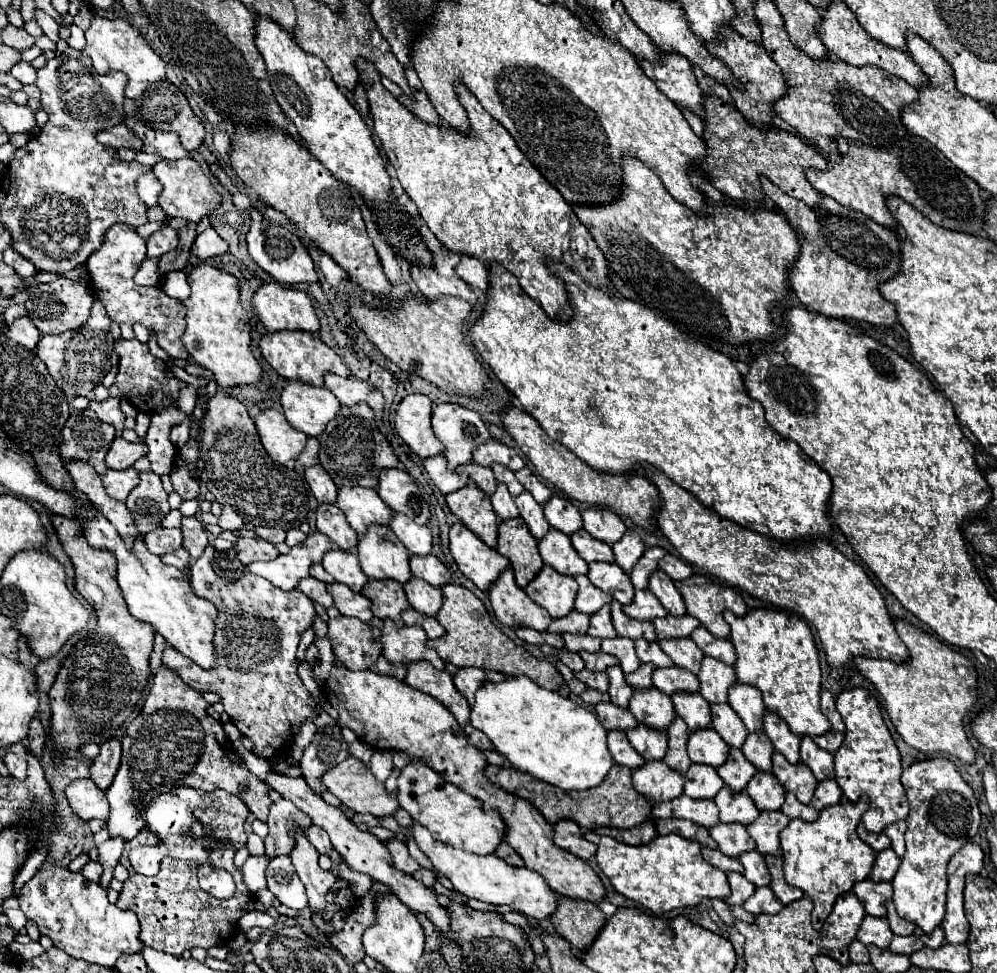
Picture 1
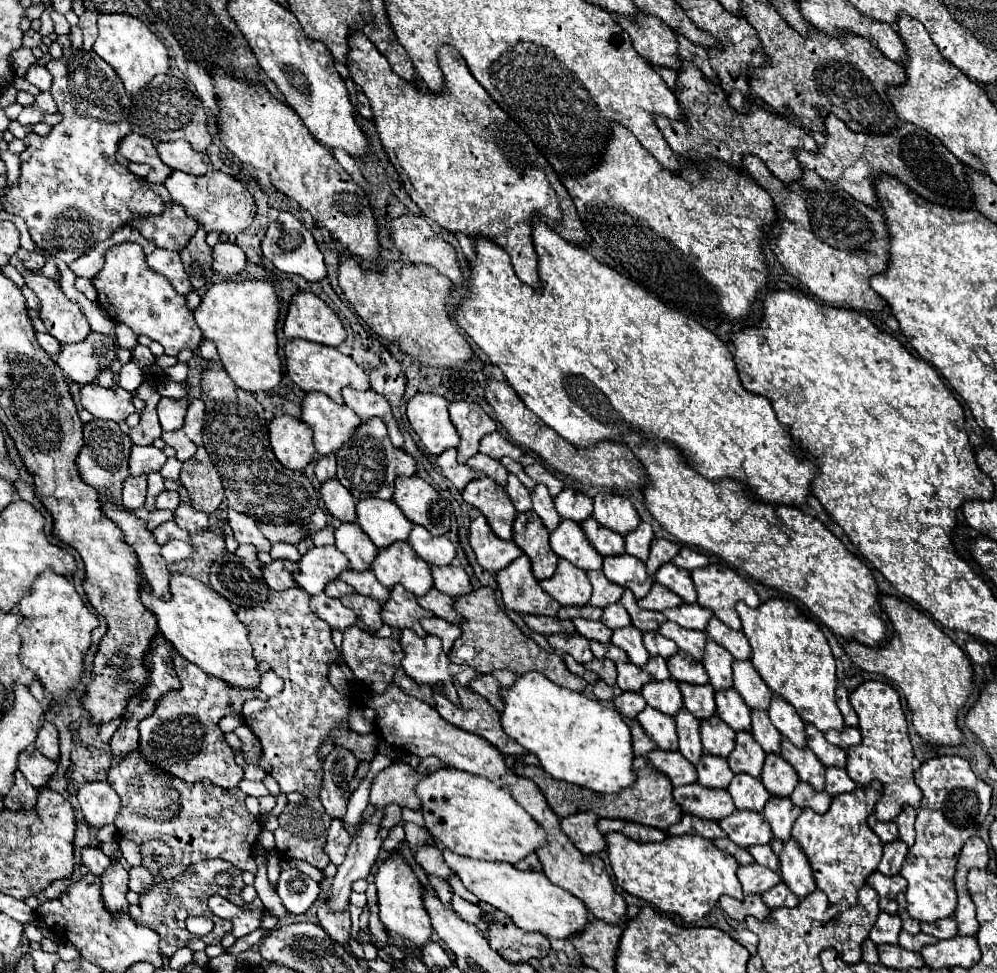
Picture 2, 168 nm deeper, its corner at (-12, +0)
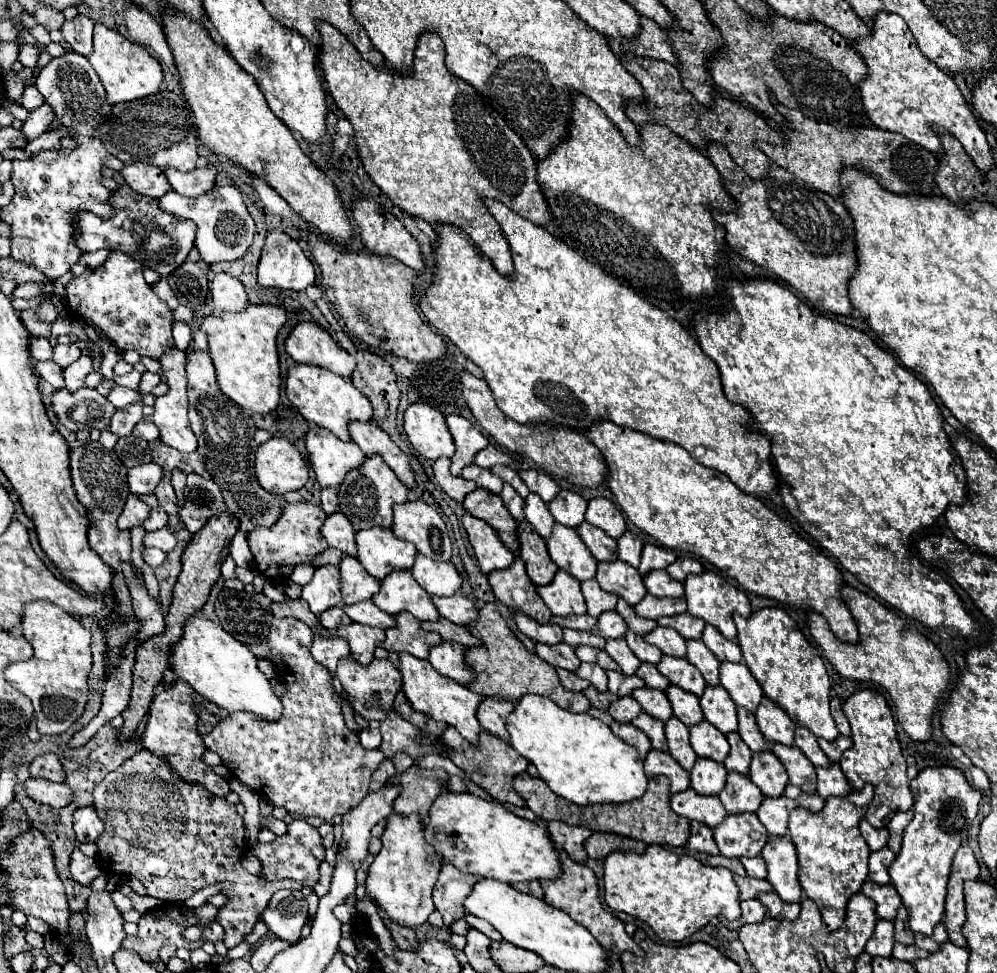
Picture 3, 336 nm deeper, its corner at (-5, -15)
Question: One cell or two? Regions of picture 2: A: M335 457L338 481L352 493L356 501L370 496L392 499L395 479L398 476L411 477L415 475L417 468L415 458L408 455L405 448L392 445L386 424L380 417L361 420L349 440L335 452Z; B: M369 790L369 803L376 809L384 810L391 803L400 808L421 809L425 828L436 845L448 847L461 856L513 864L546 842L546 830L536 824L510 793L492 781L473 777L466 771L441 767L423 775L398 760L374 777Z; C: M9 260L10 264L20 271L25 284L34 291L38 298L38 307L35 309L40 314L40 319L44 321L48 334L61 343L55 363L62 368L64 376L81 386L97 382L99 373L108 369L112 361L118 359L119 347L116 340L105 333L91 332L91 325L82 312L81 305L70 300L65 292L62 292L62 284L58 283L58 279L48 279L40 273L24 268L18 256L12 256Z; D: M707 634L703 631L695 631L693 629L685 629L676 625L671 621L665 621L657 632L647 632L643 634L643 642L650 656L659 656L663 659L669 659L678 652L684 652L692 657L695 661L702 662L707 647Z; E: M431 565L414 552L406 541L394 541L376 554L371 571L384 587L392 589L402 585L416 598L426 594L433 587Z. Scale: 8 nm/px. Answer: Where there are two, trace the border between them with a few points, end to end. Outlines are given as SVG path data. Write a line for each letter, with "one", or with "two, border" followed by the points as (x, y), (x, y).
A: one
B: two, border (424, 775), (413, 788), (414, 794), (418, 798), (419, 808)
C: two, border (90, 331), (78, 342), (61, 345)
D: two, border (656, 632), (669, 638), (680, 650)
E: one

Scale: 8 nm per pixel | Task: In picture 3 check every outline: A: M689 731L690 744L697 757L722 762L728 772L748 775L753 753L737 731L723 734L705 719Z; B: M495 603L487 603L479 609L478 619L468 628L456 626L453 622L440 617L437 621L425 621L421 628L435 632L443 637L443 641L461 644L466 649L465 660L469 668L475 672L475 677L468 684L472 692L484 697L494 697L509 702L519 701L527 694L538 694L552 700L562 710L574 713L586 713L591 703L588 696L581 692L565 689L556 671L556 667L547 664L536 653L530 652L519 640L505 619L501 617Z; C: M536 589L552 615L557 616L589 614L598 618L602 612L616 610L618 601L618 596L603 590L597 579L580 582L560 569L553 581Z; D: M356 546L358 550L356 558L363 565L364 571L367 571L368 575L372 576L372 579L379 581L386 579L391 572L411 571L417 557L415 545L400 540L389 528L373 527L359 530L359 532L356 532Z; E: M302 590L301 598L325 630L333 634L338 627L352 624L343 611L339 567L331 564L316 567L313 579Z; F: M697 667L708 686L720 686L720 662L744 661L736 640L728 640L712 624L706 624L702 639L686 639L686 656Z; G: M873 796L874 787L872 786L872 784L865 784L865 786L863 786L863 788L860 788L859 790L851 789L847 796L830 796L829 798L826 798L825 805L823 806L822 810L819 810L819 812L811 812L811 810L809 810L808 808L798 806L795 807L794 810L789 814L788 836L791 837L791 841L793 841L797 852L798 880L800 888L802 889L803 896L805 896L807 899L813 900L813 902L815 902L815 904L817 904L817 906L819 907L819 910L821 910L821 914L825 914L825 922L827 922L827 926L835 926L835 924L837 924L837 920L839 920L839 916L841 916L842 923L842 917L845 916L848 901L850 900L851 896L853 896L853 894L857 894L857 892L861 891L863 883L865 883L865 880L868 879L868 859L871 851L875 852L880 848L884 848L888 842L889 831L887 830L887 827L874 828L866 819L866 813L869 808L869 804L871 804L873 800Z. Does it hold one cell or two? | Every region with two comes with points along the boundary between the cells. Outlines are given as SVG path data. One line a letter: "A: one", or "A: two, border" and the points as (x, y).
A: two, border (726, 734), (725, 737), (729, 748), (722, 762)
B: two, border (467, 629), (481, 643), (466, 649)
C: two, border (580, 582), (580, 590), (587, 613)
D: one
E: two, border (342, 606), (334, 605), (329, 607), (318, 617)
F: two, border (702, 638), (704, 645), (720, 661)
G: two, border (865, 817), (858, 824), (858, 830), (871, 850)

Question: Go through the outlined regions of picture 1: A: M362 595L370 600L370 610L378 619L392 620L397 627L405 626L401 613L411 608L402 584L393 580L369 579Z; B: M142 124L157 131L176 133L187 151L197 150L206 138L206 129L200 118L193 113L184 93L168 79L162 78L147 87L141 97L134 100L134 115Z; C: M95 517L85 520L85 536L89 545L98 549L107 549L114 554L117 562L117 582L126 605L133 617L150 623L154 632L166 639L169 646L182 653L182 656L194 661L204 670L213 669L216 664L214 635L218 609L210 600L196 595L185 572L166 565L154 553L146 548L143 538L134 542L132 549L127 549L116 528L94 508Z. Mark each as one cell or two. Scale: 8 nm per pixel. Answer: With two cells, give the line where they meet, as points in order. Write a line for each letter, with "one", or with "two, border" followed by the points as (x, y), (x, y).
A: one
B: one
C: one

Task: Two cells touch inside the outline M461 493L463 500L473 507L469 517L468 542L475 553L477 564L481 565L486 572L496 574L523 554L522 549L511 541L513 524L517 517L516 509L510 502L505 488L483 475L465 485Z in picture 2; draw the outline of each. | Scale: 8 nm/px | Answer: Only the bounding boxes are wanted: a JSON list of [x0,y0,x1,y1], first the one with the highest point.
[[461,475,517,540],[468,509,522,574]]

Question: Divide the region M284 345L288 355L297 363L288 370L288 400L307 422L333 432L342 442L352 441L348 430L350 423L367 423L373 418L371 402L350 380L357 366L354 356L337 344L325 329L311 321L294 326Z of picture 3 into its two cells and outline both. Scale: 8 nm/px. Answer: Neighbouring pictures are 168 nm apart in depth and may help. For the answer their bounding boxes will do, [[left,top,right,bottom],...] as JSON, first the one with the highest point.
[[284,321,356,379],[286,364,373,442]]

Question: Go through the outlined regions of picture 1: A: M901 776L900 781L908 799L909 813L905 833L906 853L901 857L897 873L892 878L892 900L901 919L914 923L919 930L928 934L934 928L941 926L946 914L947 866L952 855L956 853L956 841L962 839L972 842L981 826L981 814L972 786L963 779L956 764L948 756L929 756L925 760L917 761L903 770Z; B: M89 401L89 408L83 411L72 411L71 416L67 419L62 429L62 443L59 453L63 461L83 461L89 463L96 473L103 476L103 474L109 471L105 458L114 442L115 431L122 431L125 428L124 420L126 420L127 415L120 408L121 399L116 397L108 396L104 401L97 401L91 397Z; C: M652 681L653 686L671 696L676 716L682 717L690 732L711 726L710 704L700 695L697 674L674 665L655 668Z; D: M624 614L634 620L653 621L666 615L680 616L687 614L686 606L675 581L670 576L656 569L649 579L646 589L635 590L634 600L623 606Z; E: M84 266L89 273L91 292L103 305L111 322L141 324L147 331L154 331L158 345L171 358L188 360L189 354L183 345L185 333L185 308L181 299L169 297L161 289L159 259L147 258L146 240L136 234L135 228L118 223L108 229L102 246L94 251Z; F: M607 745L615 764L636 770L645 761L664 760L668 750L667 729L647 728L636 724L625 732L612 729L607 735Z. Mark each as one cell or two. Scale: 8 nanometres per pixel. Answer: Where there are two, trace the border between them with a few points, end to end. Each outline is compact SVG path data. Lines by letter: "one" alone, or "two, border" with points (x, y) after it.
A: one
B: two, border (89, 407), (99, 420), (108, 423), (115, 430)
C: two, border (698, 691), (682, 690), (670, 695)
D: two, border (646, 588), (654, 595), (668, 614)
E: two, border (146, 258), (136, 268), (135, 281), (138, 284), (154, 284), (159, 286)
F: two, border (625, 732), (631, 746), (645, 760)

